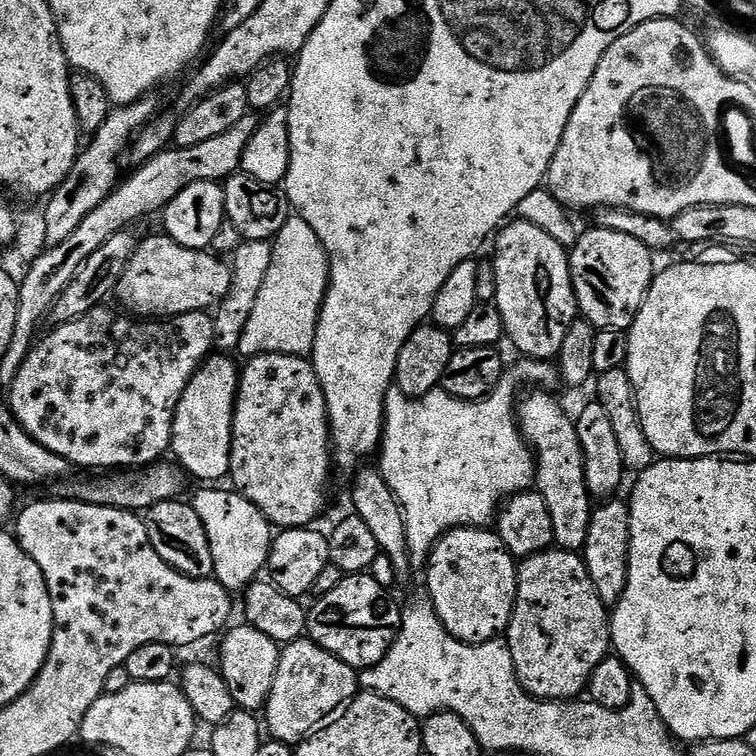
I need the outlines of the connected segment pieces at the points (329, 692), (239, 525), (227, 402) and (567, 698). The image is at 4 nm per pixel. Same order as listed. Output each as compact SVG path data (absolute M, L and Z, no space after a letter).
M301 638L292 644L283 645L278 670L274 674L274 686L262 709L267 735L289 746L301 744L356 695L357 669L351 668L326 649L318 647L311 638Z
M208 486L205 492L200 492L190 500L193 508L196 509L198 518L202 518L202 526L206 530L206 538L210 542L210 550L214 558L214 576L220 581L223 588L229 590L243 590L253 583L265 571L268 562L268 552L272 548L274 539L273 525L245 496L241 496L235 490L229 492L219 492L219 487Z
M209 355L208 359L201 364L200 368L192 380L186 386L182 398L176 407L176 413L172 419L172 447L171 455L175 463L189 477L196 480L208 480L204 482L220 482L220 480L229 475L232 466L232 416L236 413L236 390L240 387L240 372L238 364L228 356Z
M549 550L539 552L519 561L516 573L516 604L512 608L512 617L508 619L506 643L514 662L516 681L527 690L529 696L541 702L572 702L579 697L576 696L579 692L583 693L587 689L598 662L602 662L610 654L610 649L612 648L612 626L609 609L602 602L602 598L598 598L598 590L594 590L594 582L590 582L590 574L584 565L583 555L563 550Z

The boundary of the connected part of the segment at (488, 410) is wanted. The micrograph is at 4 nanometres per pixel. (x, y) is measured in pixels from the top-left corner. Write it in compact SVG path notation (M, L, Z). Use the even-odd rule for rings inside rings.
M520 358L517 359L517 361L517 364L514 365L513 368L511 365L511 367L505 371L496 389L482 400L459 400L450 395L449 392L443 390L437 390L425 396L413 398L402 394L402 390L395 386L388 389L388 397L384 403L384 435L378 449L378 457L380 456L378 471L386 478L390 490L394 490L396 500L404 512L408 556L412 560L413 569L423 569L425 565L427 565L428 557L432 555L433 548L435 548L437 542L439 542L442 537L448 535L449 532L458 528L491 525L494 517L497 515L498 509L505 501L515 496L517 492L526 492L533 487L536 479L536 458L528 441L524 439L518 427L518 395L516 396L516 391L519 390L520 384L532 384L528 386L548 386L548 383L552 380L552 376L554 380L554 368L547 360Z

